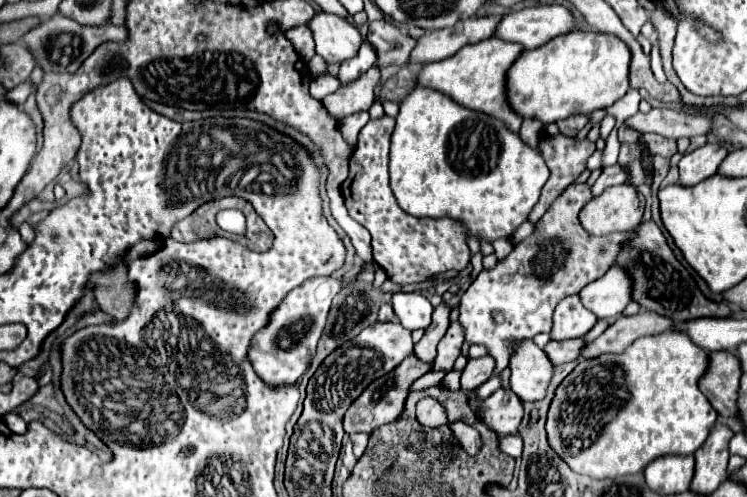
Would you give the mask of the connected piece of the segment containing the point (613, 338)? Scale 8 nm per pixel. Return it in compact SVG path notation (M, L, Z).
M639 312L635 316L619 316L595 342L583 346L583 358L595 358L605 352L623 352L639 336L661 334L669 330L673 322L655 312Z

